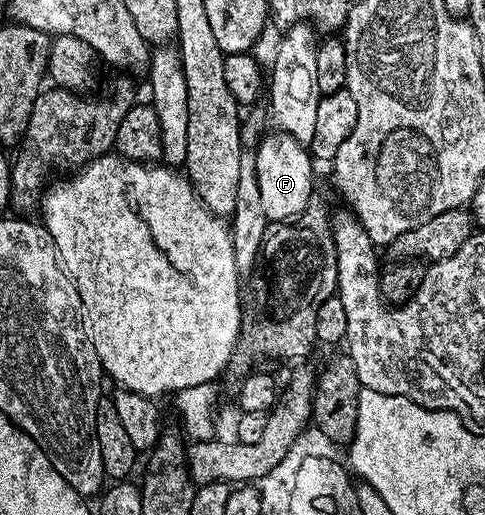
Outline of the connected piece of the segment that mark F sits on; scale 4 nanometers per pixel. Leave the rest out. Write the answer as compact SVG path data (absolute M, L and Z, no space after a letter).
M267 134L253 152L254 168L260 185L260 201L264 204L267 220L293 221L312 202L313 195L310 194L314 191L315 164L309 150L297 143L291 135L273 134Z

